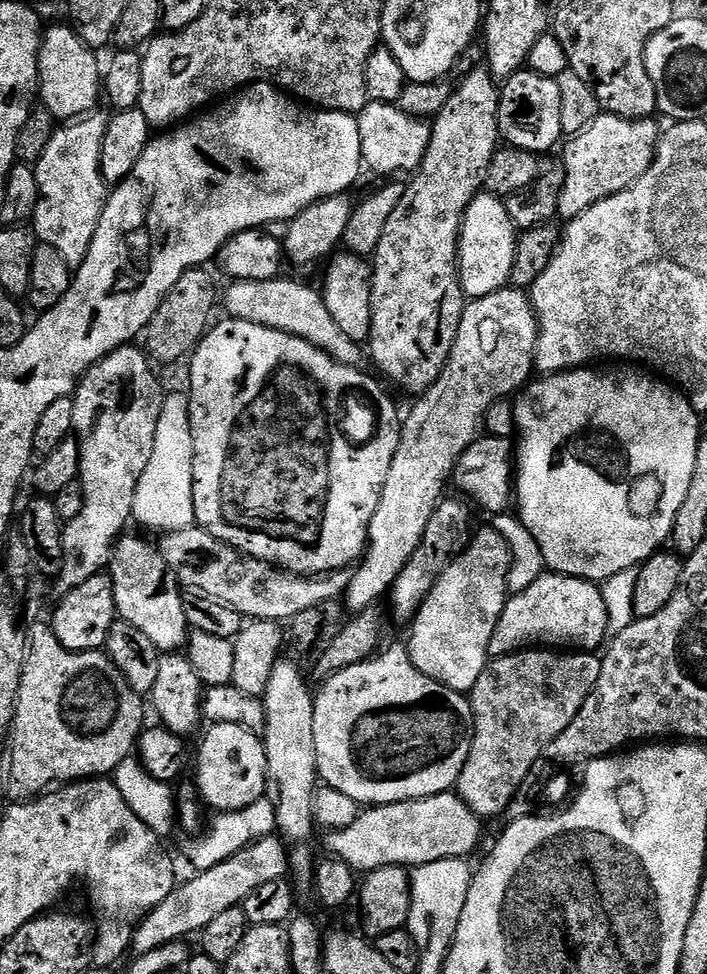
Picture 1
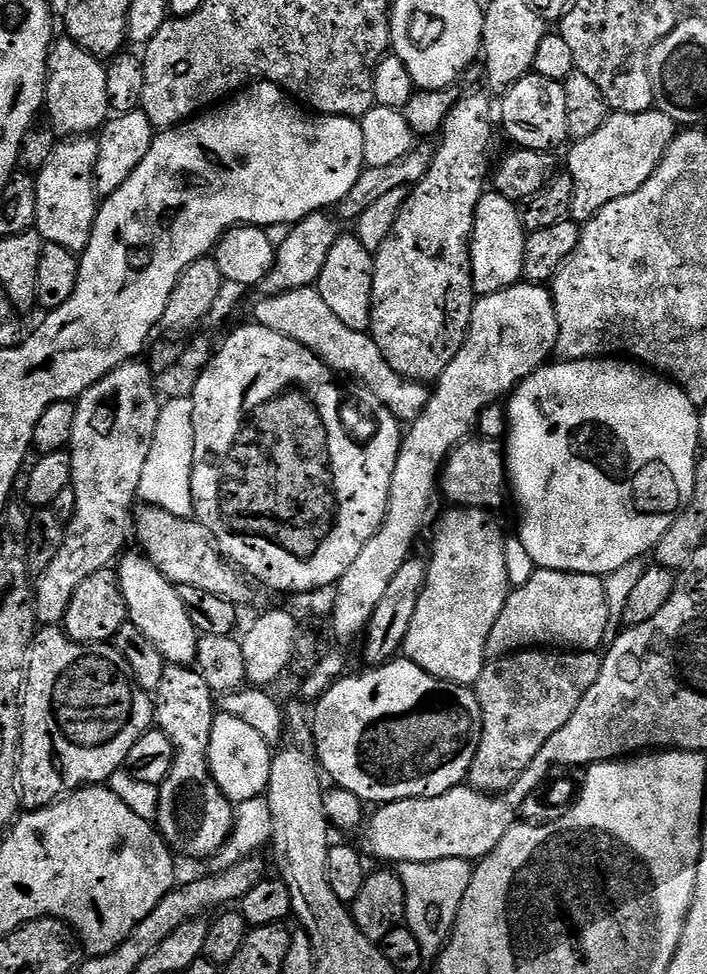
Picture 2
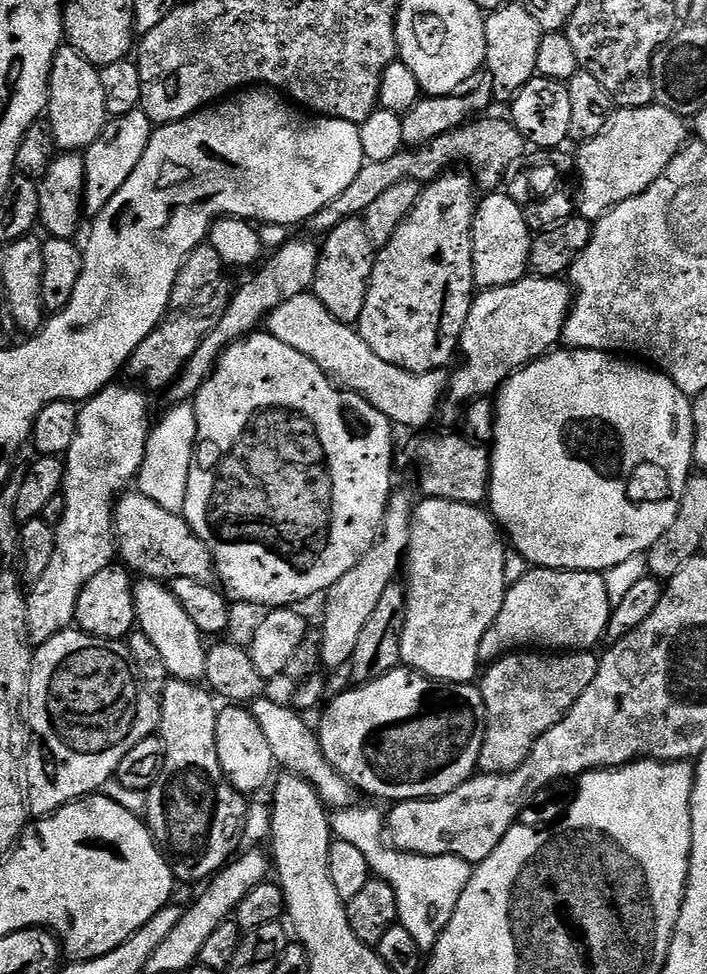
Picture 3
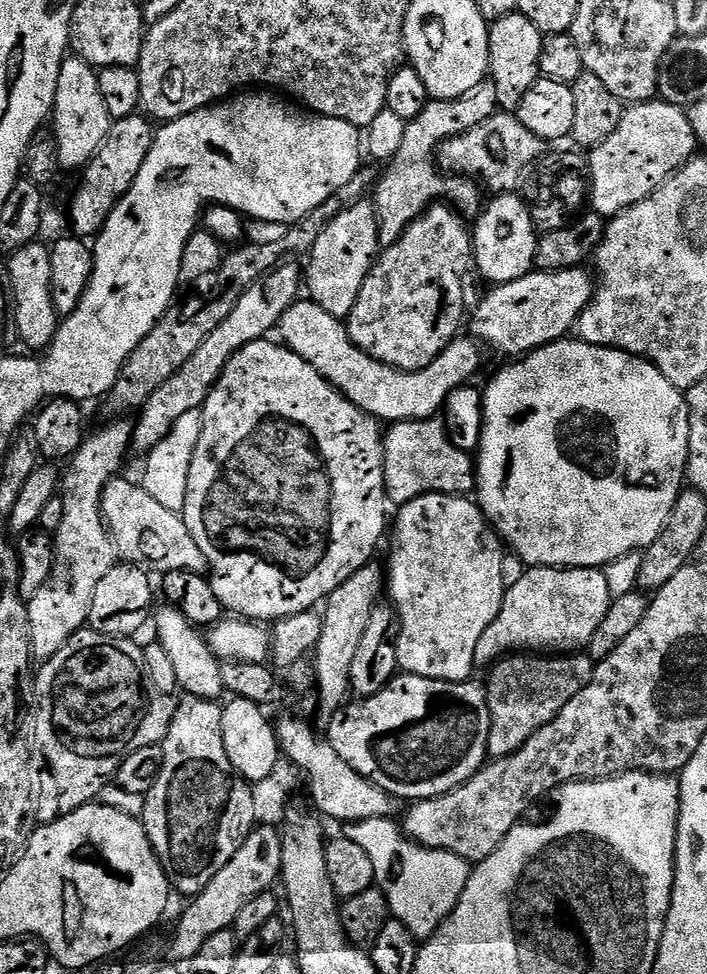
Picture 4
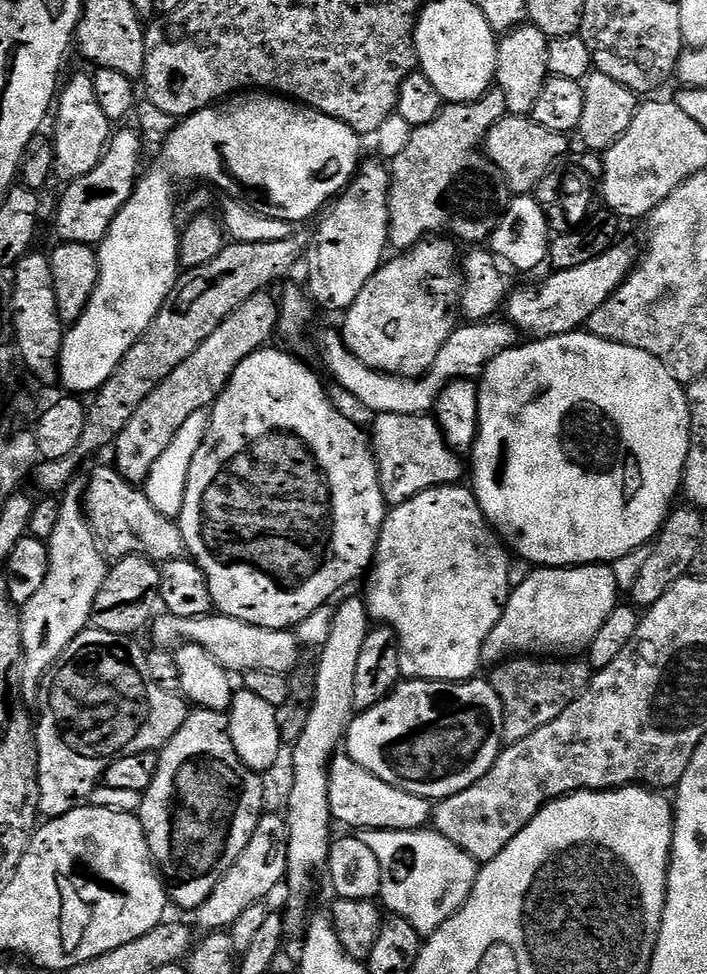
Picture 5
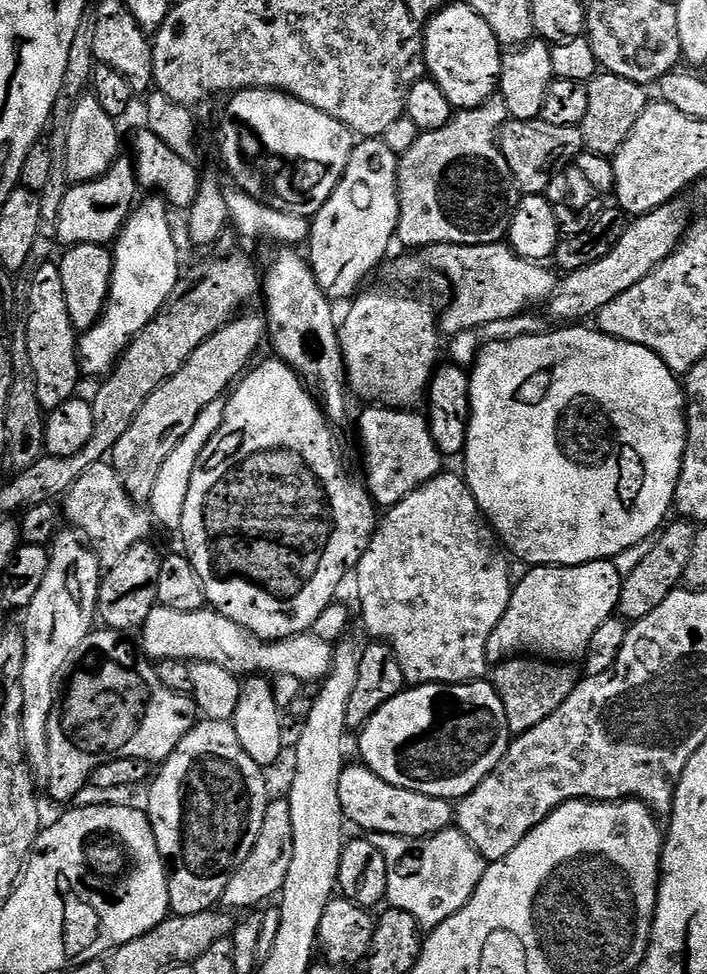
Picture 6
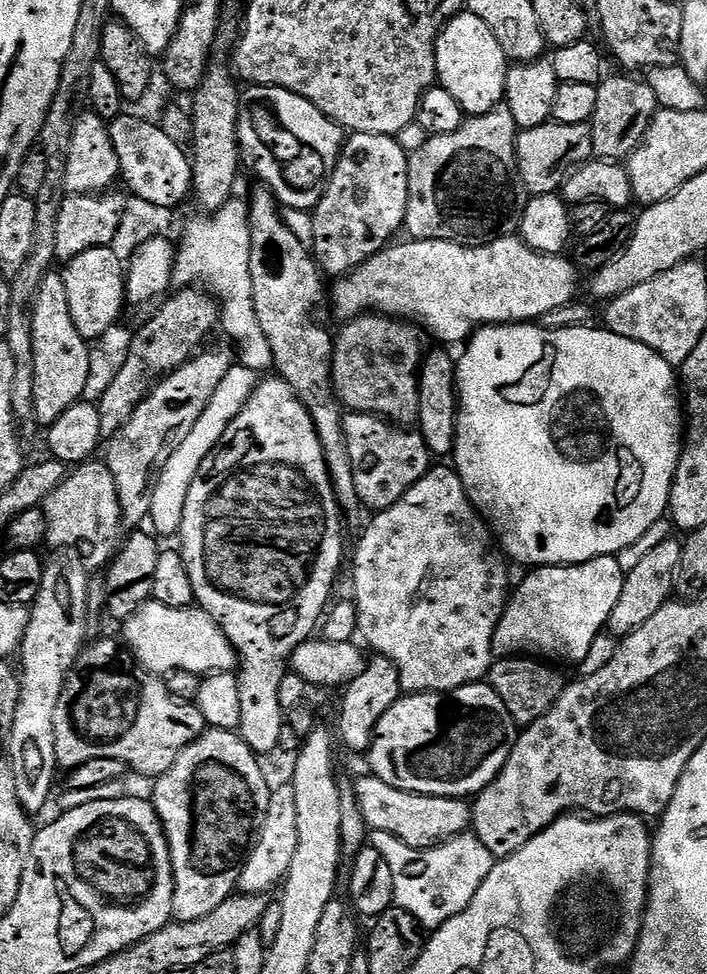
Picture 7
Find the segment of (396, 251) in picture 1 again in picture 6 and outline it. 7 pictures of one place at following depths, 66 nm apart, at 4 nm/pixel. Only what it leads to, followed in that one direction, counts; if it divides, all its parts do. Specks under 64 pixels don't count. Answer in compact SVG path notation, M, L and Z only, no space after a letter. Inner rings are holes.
M376 288L373 292L361 291L347 305L348 313L342 316L338 324L340 349L344 355L344 368L348 371L348 386L362 399L376 406L412 410L416 403L425 399L428 382L438 367L442 356L442 333L438 323L438 312L432 309L428 300L419 300L416 296L407 296L404 292L387 292Z

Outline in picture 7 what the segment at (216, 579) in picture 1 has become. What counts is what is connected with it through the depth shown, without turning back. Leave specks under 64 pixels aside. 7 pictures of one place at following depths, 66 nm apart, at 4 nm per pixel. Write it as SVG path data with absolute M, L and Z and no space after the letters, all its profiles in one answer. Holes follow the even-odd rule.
M89 462L75 465L54 494L46 497L42 507L46 514L49 545L60 548L56 550L71 550L78 554L92 570L111 564L122 543L122 521L118 486L114 486L114 474L110 474L107 464Z

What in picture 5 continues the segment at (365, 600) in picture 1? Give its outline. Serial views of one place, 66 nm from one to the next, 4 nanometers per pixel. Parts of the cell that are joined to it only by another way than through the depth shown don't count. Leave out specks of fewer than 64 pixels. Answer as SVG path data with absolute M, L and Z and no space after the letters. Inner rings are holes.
M617 242L606 250L606 254L582 266L574 266L574 270L553 271L552 276L533 288L520 288L517 292L515 289L506 301L507 319L528 338L561 336L583 329L594 310L598 310L598 306L602 306L618 286L622 286L637 263L638 248L636 252L634 245ZM352 596L341 604L335 605L336 617L330 630L330 642L319 649L320 661L316 664L316 693L307 709L306 722L299 729L300 737L292 748L292 789L288 792L288 812L286 819L290 830L288 843L288 912L286 928L289 933L303 933L309 919L308 903L312 900L312 891L316 880L312 877L315 868L323 869L328 862L334 839L334 821L330 810L330 782L328 769L333 756L347 737L348 724L354 715L354 674L358 667L358 658L362 654L362 645L366 643L370 631L368 605L363 599Z

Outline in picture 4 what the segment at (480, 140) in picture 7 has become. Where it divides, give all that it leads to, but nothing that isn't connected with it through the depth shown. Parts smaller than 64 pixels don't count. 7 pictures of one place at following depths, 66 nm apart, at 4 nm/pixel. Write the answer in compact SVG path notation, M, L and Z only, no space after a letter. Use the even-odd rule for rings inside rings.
M485 82L473 92L453 100L429 99L426 110L418 114L418 118L407 121L406 134L402 134L402 147L394 159L387 161L385 168L388 169L382 172L374 189L376 214L380 218L381 249L394 246L405 230L441 198L465 218L475 217L481 211L481 185L475 179L461 174L442 174L435 158L440 144L471 128L477 128L499 108L498 90L494 90L491 82Z

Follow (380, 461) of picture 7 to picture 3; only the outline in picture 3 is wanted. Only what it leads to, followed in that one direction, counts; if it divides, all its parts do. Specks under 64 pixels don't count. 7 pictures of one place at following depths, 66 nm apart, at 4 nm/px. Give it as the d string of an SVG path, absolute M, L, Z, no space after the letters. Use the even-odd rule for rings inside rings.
M432 436L421 442L420 488L425 497L433 500L480 506L488 499L488 483L492 481L492 457L485 445L460 436Z

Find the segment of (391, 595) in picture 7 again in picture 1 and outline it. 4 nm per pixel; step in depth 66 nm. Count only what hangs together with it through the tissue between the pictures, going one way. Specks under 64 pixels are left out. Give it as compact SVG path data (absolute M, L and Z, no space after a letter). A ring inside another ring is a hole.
M484 528L481 532L479 529L460 555L448 563L446 570L439 576L430 594L422 602L416 619L411 621L412 633L406 641L408 657L412 659L419 672L426 674L426 678L434 678L434 682L455 692L471 693L474 682L478 682L478 674L482 674L490 659L488 655L490 638L498 626L498 618L510 595L508 570L513 564L514 560L508 553L508 544L504 541L503 534L495 532L492 528Z

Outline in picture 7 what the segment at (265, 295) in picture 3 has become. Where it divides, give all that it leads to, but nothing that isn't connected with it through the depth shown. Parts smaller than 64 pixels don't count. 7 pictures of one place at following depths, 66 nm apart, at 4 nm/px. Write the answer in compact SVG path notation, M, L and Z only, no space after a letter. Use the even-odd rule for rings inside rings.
M220 344L217 348L205 347L196 353L192 359L188 360L181 368L176 368L167 376L163 377L145 396L143 402L130 414L126 426L118 430L118 434L107 437L106 451L103 453L103 463L107 464L110 474L114 474L114 486L118 486L118 502L120 503L120 519L123 527L128 530L136 530L141 527L140 524L147 521L150 517L150 502L154 502L154 486L158 486L158 478L170 462L174 450L182 446L186 434L194 430L198 418L202 418L202 410L210 406L210 398L214 398L214 390L222 383L222 378L234 367L234 352L227 348L226 345Z

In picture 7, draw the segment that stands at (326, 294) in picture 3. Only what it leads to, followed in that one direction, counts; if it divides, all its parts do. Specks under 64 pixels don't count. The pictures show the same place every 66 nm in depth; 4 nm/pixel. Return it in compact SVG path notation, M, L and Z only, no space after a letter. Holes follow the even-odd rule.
M353 132L340 149L340 161L324 188L324 196L312 212L311 251L322 265L323 271L339 278L345 272L352 272L362 262L389 247L392 235L404 228L406 202L408 201L408 158L395 136L362 134Z

